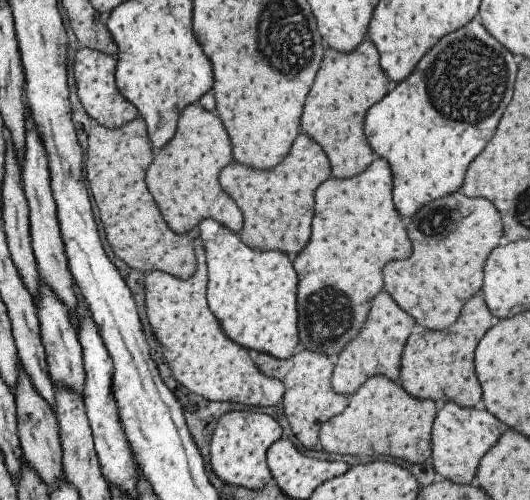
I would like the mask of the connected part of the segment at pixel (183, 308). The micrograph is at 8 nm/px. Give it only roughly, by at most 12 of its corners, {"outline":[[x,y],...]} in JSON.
{"outline":[[200,242],[188,279],[143,279],[172,377],[210,401],[276,405],[282,383],[207,306]]}

